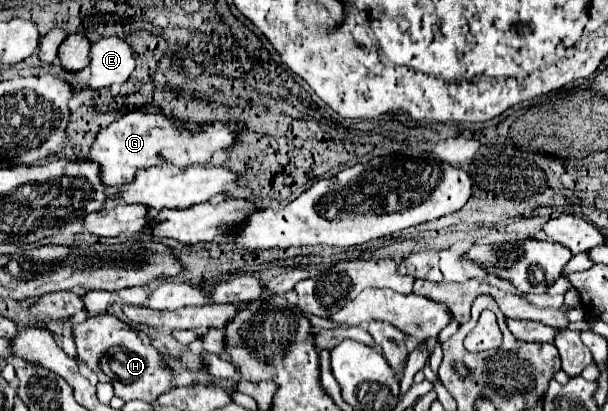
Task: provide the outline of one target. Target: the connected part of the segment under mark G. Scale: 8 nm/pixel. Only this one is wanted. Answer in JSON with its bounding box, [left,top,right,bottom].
[87,107,243,187]

